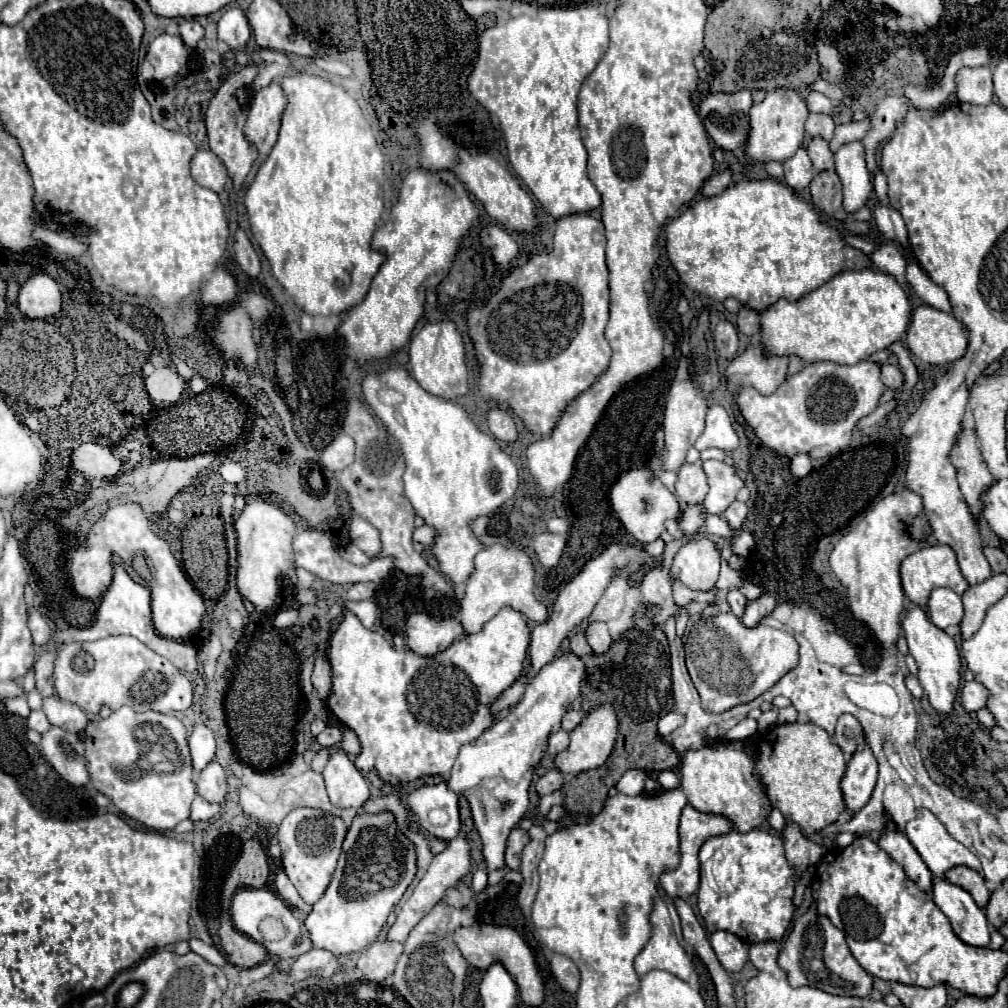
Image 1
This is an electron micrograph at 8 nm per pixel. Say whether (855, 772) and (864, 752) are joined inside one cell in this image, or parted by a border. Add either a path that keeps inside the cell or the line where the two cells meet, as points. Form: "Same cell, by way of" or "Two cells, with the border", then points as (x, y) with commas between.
Same cell, by way of (857, 764)

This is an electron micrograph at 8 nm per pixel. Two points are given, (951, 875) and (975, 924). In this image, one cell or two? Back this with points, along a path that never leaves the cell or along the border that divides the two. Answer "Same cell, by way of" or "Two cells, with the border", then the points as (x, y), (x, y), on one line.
Two cells, with the border (944, 877), (950, 884), (960, 886), (960, 888), (964, 888), (966, 892), (969, 892), (970, 896), (974, 898), (974, 902), (981, 909), (984, 909)

